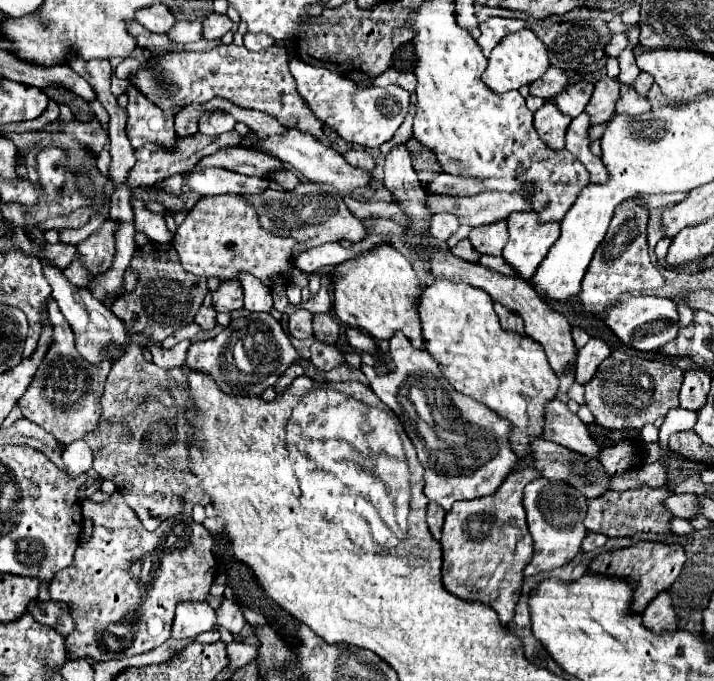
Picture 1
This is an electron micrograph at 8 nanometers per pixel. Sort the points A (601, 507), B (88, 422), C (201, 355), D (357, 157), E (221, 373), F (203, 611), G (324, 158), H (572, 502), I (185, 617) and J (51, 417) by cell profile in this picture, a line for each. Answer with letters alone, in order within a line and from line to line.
A
B J
C E
D
F I
G
H

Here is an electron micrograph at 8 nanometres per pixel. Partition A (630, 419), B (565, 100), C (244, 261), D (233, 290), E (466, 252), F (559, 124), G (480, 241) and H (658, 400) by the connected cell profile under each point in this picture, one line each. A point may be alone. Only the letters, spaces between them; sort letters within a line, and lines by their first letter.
A H
B
C
D
E
F
G

